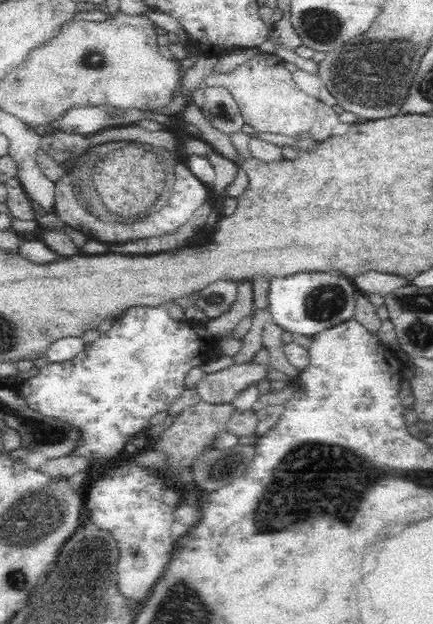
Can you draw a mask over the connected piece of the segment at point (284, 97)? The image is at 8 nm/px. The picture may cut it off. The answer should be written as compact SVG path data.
M260 52L235 66L227 73L211 72L203 80L205 85L226 87L238 103L247 124L259 132L297 135L312 129L316 118L318 98L298 89L293 72L287 70L285 61L272 53Z

